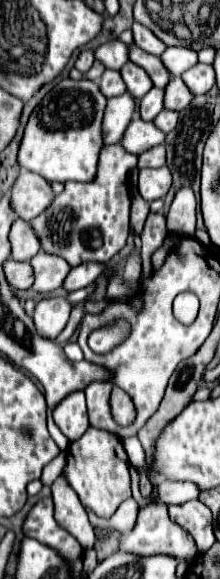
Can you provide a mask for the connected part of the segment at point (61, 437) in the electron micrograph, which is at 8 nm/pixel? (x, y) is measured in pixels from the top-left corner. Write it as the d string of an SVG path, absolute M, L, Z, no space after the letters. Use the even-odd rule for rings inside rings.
M48 409L48 431L50 431L50 435L52 435L52 439L56 441L56 445L60 447L60 451L66 451L68 449L68 445L70 445L70 441L66 439L66 435L58 429L58 425L54 423L54 419L52 419L52 411Z

